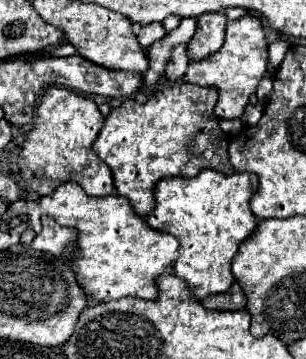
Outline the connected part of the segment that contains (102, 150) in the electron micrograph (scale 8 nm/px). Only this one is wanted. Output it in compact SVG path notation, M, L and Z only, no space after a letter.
M179 82L171 92L151 96L145 104L129 98L105 118L93 150L111 168L117 194L131 202L137 216L145 218L153 210L153 188L161 178L193 178L205 168L233 174L227 154L229 138L221 132L213 116L215 104L215 88L207 90Z

